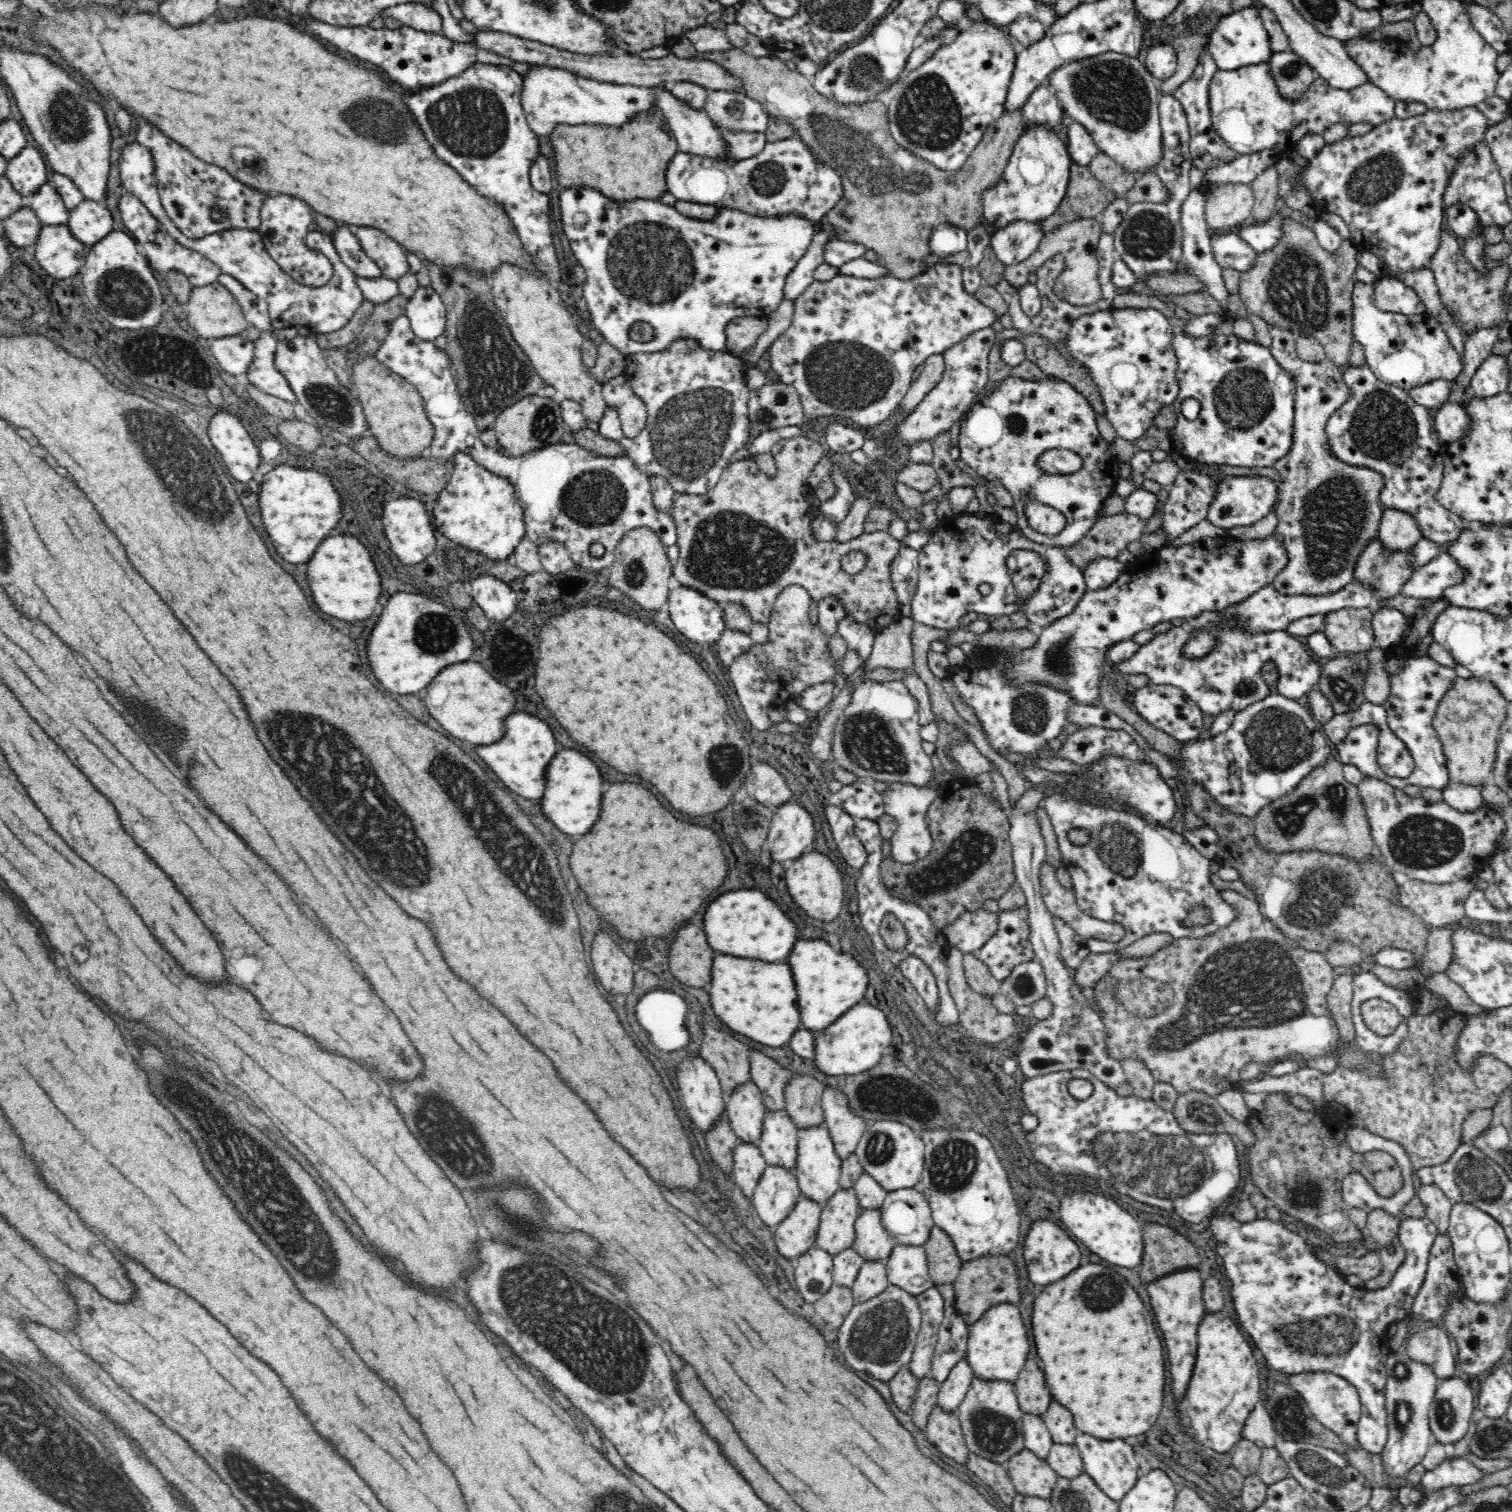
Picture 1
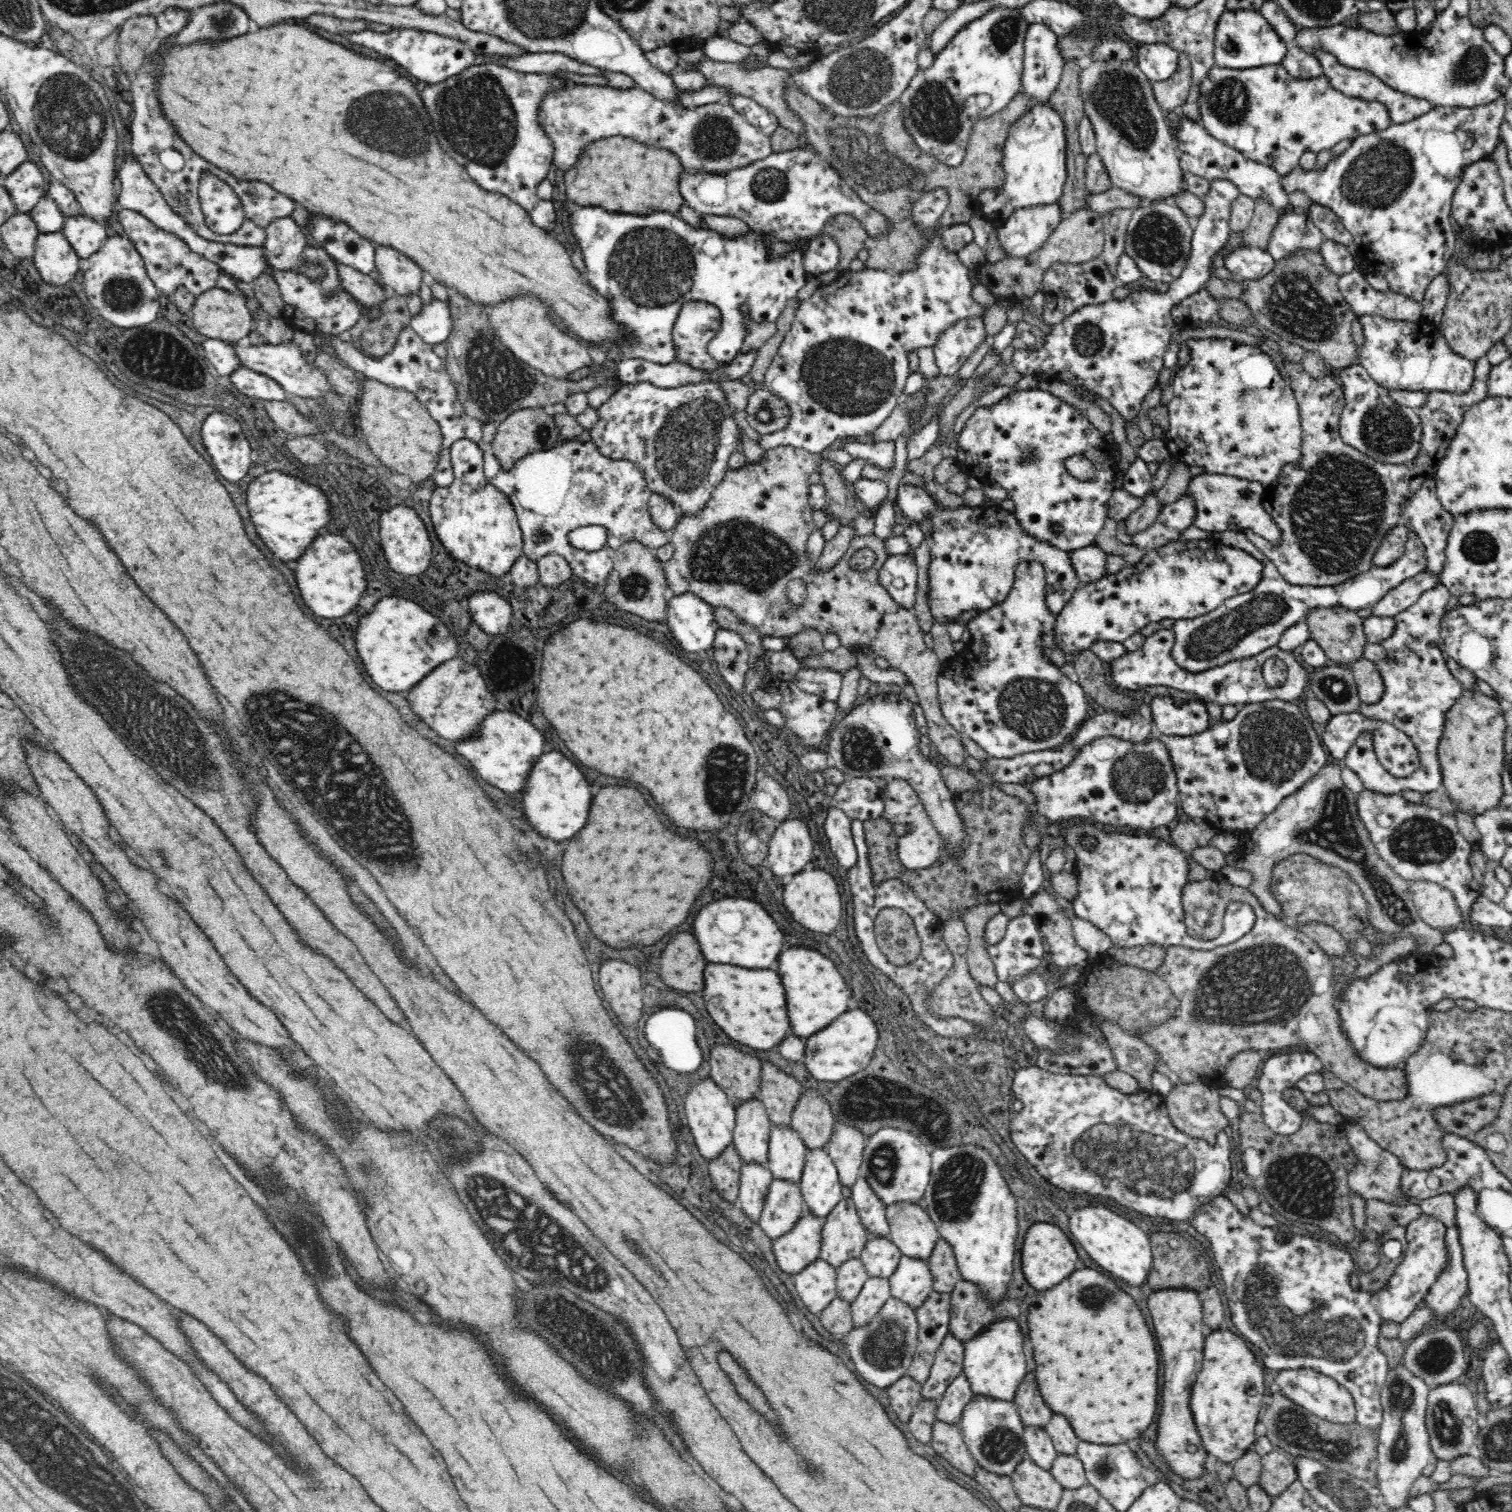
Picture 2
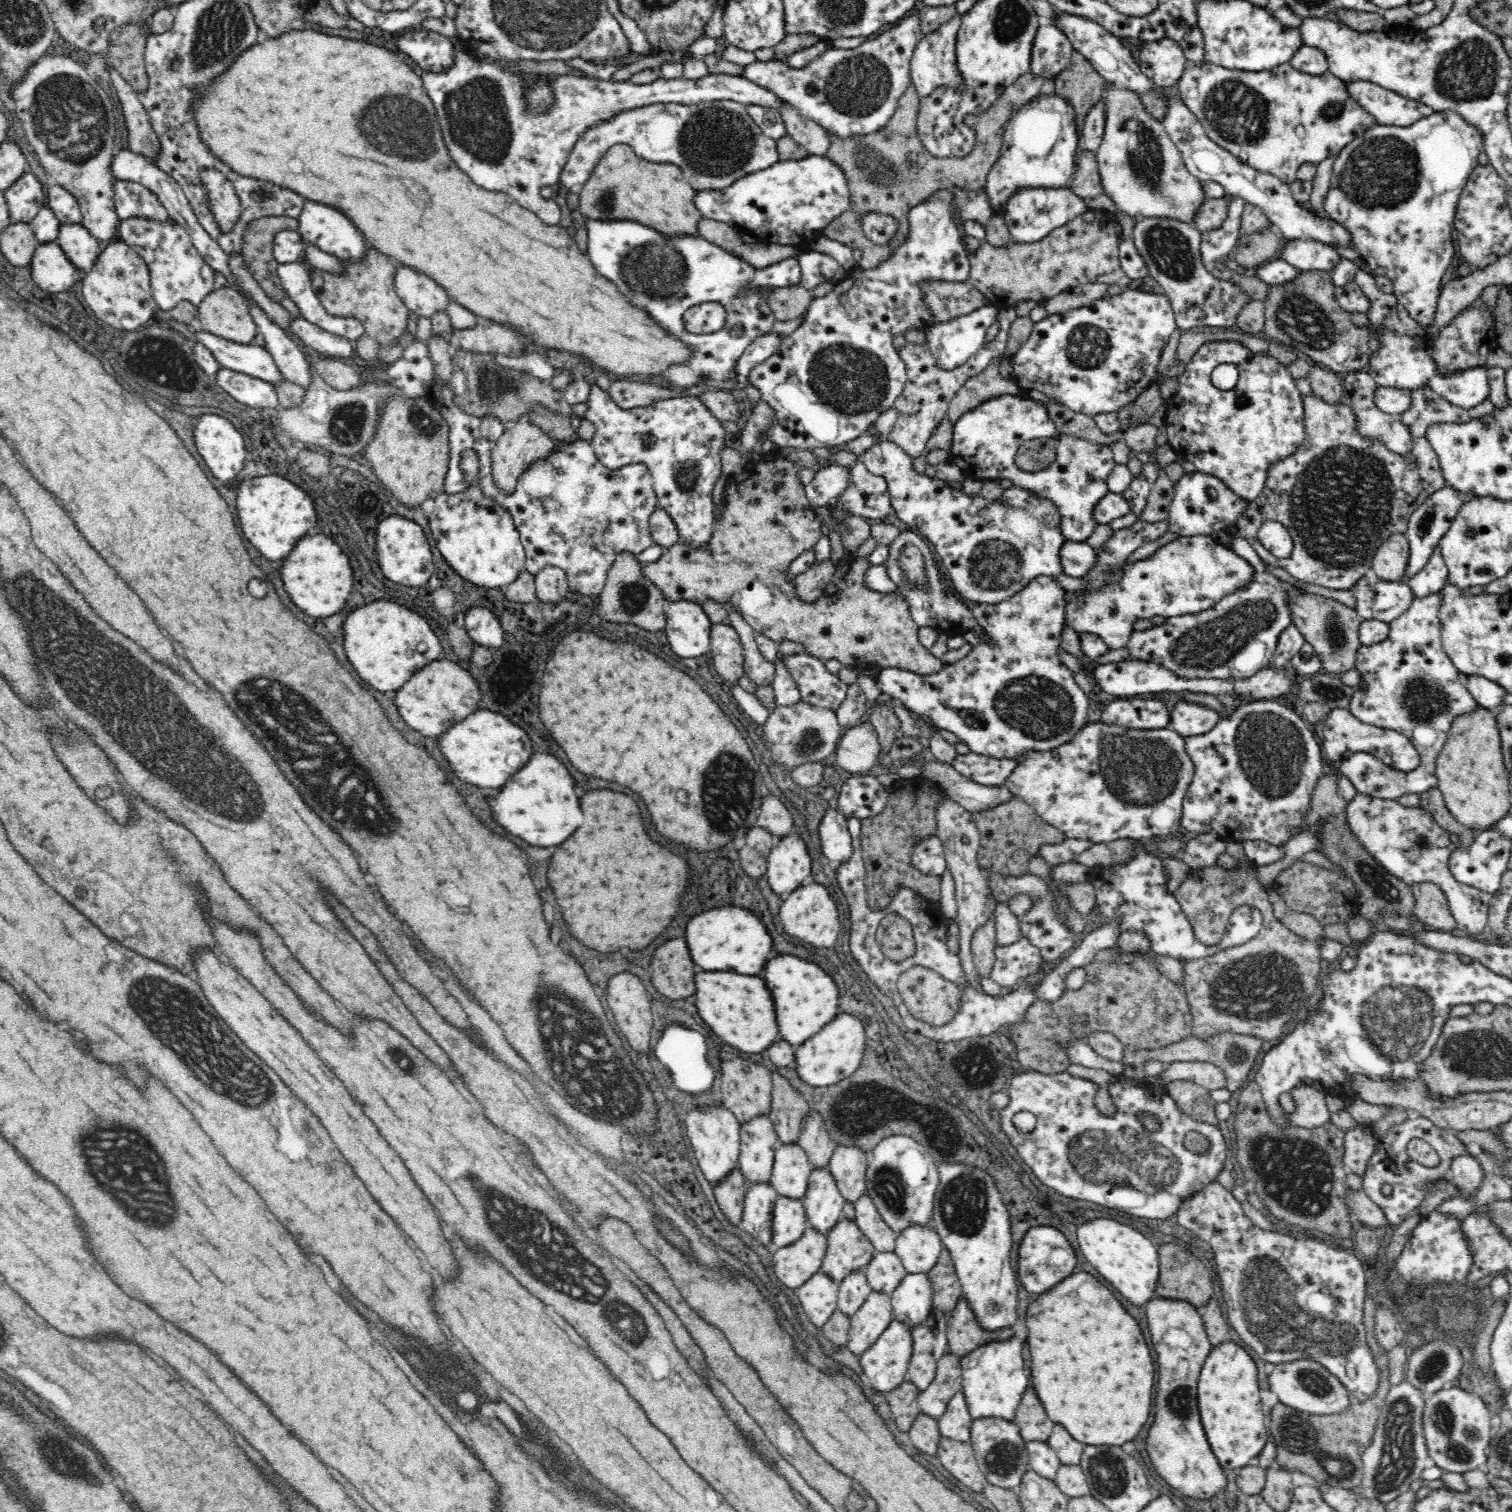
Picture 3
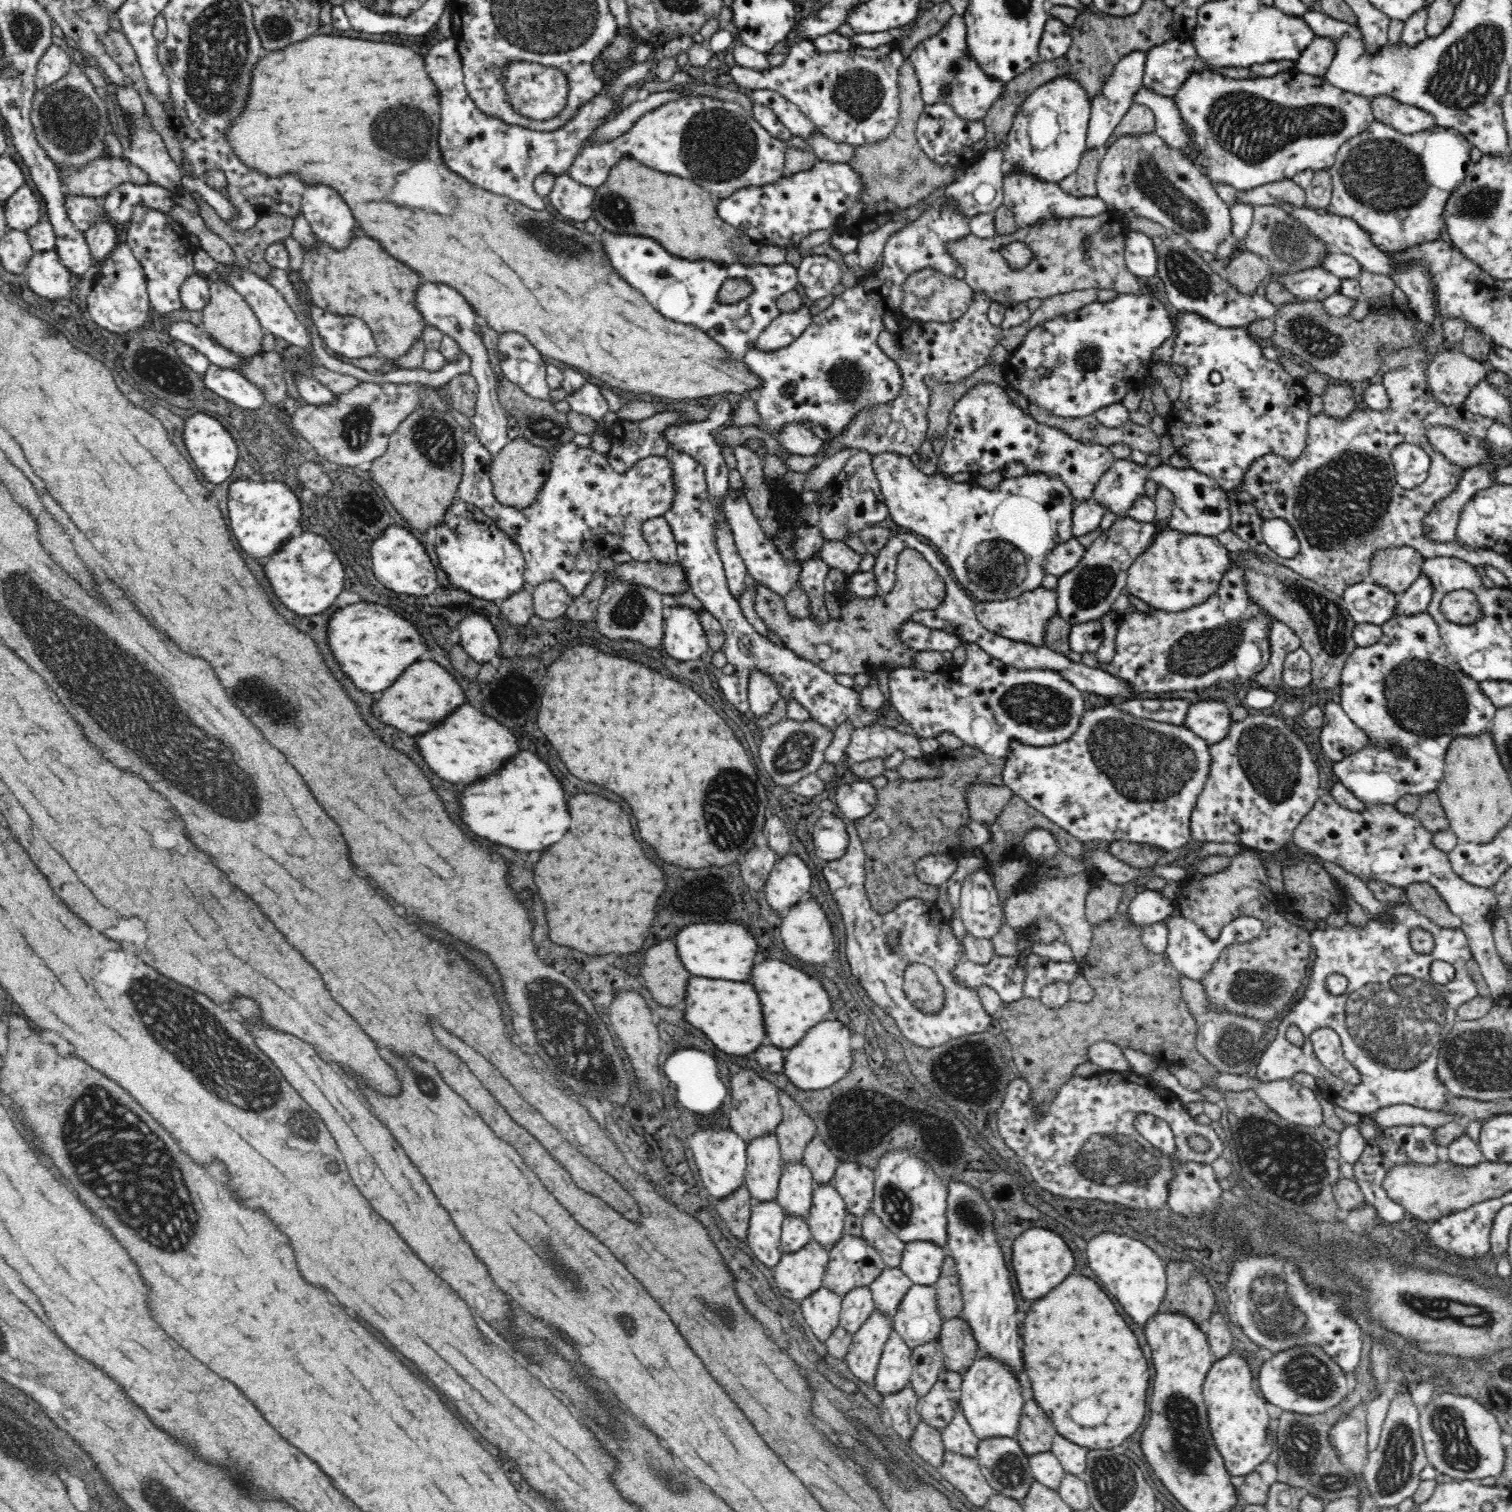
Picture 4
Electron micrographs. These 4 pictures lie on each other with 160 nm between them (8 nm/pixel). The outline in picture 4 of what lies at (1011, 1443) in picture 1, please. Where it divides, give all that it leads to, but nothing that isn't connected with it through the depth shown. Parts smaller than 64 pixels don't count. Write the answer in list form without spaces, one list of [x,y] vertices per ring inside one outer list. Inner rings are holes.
[[[1006,1437],[986,1439],[979,1442],[978,1448],[976,1459],[988,1484],[996,1493],[1020,1502],[1028,1494],[1034,1477],[1030,1468],[1029,1456],[1022,1452],[1017,1439]]]

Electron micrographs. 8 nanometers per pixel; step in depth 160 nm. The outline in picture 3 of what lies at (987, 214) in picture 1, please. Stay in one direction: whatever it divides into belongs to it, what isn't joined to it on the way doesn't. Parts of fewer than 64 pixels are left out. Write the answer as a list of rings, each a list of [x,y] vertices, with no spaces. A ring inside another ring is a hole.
[[[1038,94],[1030,101],[1008,121],[999,159],[987,176],[985,189],[994,212],[1004,213],[1008,198],[1020,188],[1068,187],[1075,170],[1080,134],[1069,98],[1061,94]]]

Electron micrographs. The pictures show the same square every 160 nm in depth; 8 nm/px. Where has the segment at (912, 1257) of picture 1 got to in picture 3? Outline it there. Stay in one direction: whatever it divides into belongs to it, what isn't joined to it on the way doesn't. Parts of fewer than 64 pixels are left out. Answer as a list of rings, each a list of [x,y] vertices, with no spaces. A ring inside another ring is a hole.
[[[910,1274],[891,1296],[893,1319],[911,1330],[918,1328],[933,1311],[933,1288],[928,1274]]]

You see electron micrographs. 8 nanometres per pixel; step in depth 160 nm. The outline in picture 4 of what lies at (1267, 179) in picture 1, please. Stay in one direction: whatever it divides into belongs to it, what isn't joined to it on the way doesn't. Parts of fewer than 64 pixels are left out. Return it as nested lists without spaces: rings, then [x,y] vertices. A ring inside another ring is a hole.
[[[1243,250],[1238,258],[1226,262],[1225,267],[1227,271],[1226,280],[1242,295],[1258,293],[1258,287],[1269,274],[1266,261],[1246,250]]]

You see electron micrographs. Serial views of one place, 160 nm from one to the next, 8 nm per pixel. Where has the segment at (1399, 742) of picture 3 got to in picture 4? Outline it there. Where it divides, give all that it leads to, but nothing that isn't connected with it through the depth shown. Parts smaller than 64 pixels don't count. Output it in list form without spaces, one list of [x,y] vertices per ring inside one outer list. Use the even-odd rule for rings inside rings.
[[[1330,700],[1324,706],[1325,723],[1319,732],[1322,754],[1332,762],[1340,762],[1368,744],[1368,735],[1358,728],[1341,707]]]

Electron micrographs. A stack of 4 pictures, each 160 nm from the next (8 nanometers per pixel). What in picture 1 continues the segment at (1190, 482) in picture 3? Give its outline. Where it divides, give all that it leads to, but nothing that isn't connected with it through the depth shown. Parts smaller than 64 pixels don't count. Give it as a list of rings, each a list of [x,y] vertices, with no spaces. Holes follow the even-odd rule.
[[[1227,475],[1222,477],[1222,480],[1218,480],[1216,492],[1214,492],[1214,498],[1210,502],[1205,519],[1226,531],[1237,526],[1252,526],[1262,520],[1269,512],[1272,512],[1276,500],[1278,500],[1278,489],[1276,489],[1274,480],[1269,477]]]

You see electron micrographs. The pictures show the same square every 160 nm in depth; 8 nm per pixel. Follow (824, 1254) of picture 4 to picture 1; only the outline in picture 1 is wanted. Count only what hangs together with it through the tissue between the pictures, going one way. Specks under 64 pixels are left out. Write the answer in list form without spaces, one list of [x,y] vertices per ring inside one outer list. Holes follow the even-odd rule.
[[[804,1197],[799,1199],[799,1203],[792,1209],[792,1212],[773,1230],[773,1238],[781,1256],[795,1263],[799,1256],[815,1246],[822,1209],[821,1205],[810,1199]]]

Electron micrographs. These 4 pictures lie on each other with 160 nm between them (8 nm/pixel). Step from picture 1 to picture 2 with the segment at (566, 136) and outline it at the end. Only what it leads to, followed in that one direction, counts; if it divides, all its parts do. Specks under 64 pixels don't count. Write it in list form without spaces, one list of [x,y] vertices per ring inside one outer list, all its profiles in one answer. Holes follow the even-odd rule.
[[[611,136],[590,143],[583,150],[583,155],[573,169],[564,173],[564,180],[571,204],[581,207],[592,205],[592,207],[600,207],[608,212],[638,216],[646,216],[655,212],[668,212],[679,216],[681,208],[686,205],[679,189],[679,180],[683,172],[682,163],[676,157],[676,153],[668,149],[646,147],[632,138]]]

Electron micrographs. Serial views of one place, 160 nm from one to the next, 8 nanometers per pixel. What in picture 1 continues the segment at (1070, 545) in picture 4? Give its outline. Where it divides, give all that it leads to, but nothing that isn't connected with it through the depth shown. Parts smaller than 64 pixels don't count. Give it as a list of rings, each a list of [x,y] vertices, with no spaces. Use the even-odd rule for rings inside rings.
[[[1096,557],[1090,560],[1081,569],[1087,588],[1090,590],[1108,588],[1120,576],[1124,565],[1116,559],[1106,557]]]

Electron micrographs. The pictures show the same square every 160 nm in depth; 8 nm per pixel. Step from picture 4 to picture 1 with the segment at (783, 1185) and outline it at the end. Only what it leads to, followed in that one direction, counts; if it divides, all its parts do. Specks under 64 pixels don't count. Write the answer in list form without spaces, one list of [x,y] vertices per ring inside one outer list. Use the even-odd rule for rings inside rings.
[[[785,1109],[767,1112],[758,1147],[767,1165],[794,1169],[798,1152],[798,1128]]]

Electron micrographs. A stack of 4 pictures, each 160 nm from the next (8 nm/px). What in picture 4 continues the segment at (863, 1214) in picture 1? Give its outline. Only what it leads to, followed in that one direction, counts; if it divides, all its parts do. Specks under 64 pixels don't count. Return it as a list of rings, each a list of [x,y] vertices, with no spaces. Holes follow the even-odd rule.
[[[886,1267],[869,1286],[875,1308],[893,1323],[898,1307],[912,1285],[913,1282],[902,1273],[901,1268]]]

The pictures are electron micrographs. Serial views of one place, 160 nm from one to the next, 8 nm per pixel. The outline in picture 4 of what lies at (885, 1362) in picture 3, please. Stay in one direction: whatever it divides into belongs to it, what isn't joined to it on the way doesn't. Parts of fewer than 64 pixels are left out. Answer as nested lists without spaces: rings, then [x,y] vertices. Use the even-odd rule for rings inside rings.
[[[894,1330],[884,1344],[875,1376],[875,1389],[882,1395],[898,1392],[908,1386],[912,1371],[911,1350]]]

